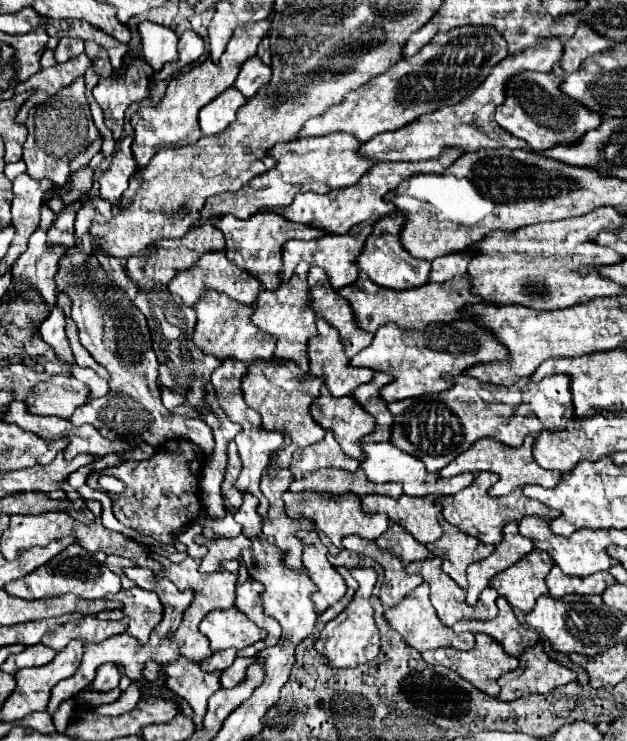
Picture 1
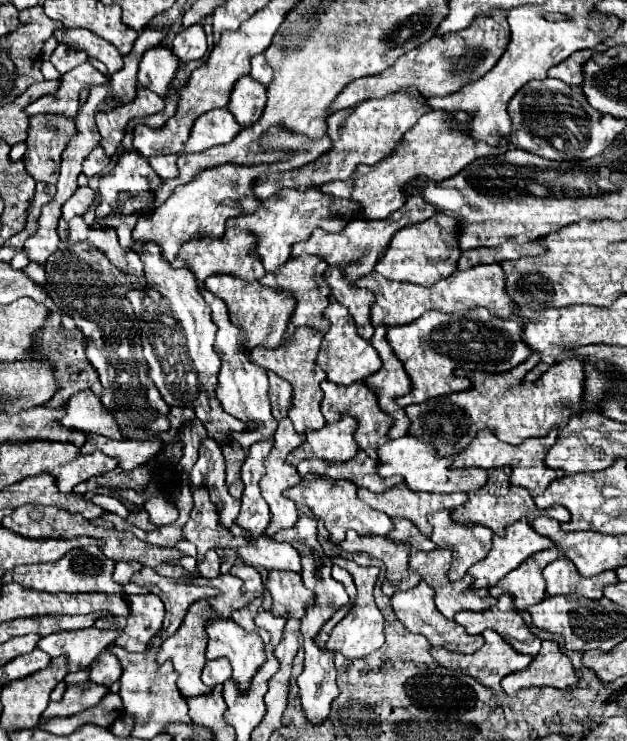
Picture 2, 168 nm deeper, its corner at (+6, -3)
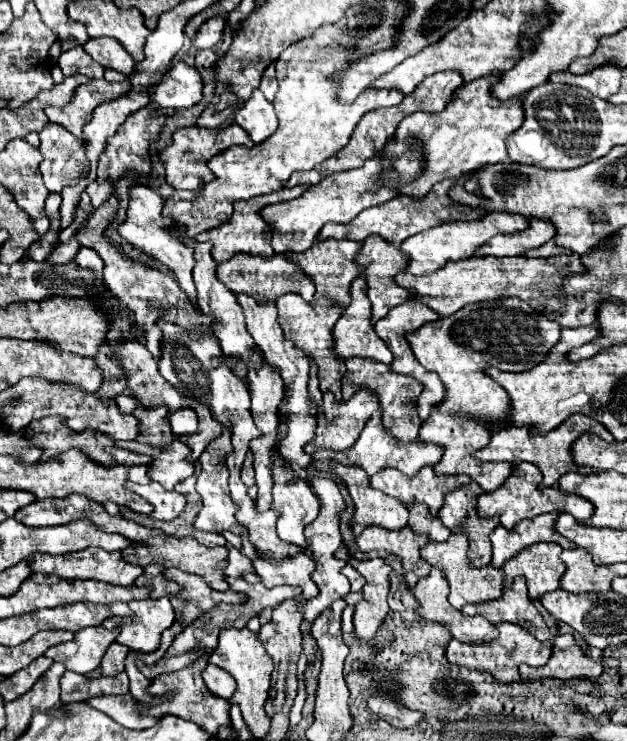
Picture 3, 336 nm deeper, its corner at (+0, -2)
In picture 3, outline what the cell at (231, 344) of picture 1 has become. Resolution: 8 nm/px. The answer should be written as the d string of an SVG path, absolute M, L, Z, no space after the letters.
M235 254L231 260L221 262L217 268L217 276L219 280L223 280L223 284L233 290L233 292L243 292L249 296L255 296L257 300L277 300L279 296L287 294L287 292L297 292L299 296L303 296L305 300L313 300L315 294L315 286L313 280L293 262L287 260L285 254L275 254L275 256L251 256L251 254Z

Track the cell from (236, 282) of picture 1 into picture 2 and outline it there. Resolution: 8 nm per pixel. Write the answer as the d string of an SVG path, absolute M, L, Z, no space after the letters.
M227 229L221 239L205 237L205 239L193 239L189 243L185 243L177 261L183 267L187 267L197 277L197 281L205 281L209 275L225 273L225 275L233 275L233 277L239 277L239 279L251 283L251 281L259 281L261 277L265 277L263 265L257 261L257 257L253 257L255 243L257 243L257 237L253 237L249 231Z

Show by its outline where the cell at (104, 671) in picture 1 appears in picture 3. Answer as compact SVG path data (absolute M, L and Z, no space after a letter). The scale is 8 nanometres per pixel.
M111 644L103 656L101 662L101 674L105 676L115 676L115 672L123 672L125 668L125 656L127 656L129 648L121 646L121 644Z

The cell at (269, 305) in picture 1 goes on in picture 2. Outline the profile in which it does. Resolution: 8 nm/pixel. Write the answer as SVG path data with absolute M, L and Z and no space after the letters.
M301 255L297 259L289 259L281 271L277 273L267 273L259 283L265 285L265 287L271 287L271 289L279 289L279 291L289 291L293 297L295 297L295 309L293 309L293 315L287 323L287 329L283 333L283 343L289 343L293 341L293 333L299 329L299 327L309 327L309 329L315 329L317 333L325 335L325 331L329 329L329 321L325 321L323 317L323 309L325 305L329 305L329 285L323 281L323 273L325 273L327 265L325 261L321 261L319 257L315 255Z

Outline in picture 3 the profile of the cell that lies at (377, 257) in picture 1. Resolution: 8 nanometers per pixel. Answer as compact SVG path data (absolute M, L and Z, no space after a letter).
M491 212L487 214L483 220L457 220L457 222L445 222L441 226L435 226L431 230L419 232L415 236L411 236L409 240L405 240L401 246L403 250L409 254L409 264L405 268L405 272L411 272L415 276L427 274L427 272L435 272L439 268L443 268L449 260L465 260L471 258L473 252L485 244L491 236L497 234L513 234L513 232L523 232L529 228L529 218L521 216L521 214L509 214L509 212Z

